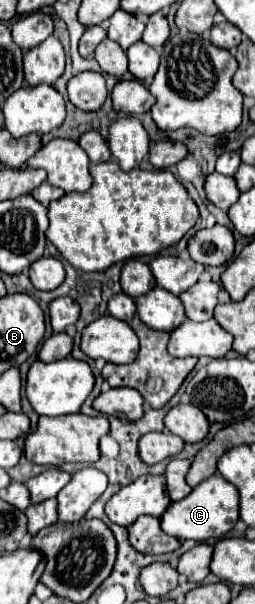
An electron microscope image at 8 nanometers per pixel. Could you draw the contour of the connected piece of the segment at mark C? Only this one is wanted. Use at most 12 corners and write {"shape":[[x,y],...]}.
{"shape":[[218,473],[160,517],[180,541],[220,539],[238,521],[238,491]]}

